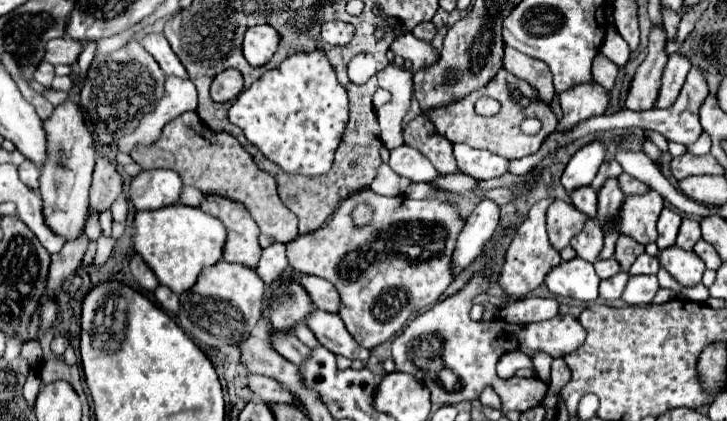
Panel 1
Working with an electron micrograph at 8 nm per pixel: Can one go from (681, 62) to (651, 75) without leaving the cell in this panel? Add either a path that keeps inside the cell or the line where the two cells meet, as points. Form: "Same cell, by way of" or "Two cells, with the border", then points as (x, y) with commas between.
Two cells, with the border (654, 108), (654, 104), (657, 102), (658, 99), (658, 90), (661, 88), (662, 85), (662, 72), (664, 72), (665, 70), (669, 57)

